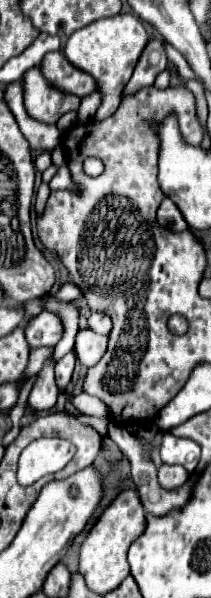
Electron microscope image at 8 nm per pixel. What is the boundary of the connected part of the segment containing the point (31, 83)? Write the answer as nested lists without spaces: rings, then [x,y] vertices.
[[[34,66],[22,76],[24,106],[26,112],[46,124],[56,124],[58,118],[70,110],[78,110],[80,98],[60,92],[48,84],[46,76],[40,74],[40,66]]]

